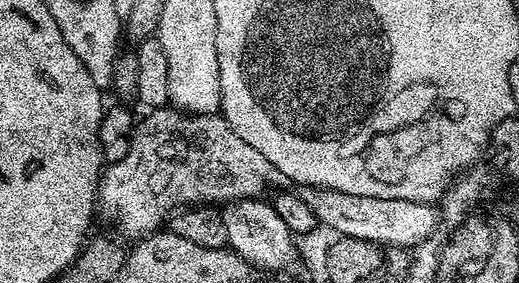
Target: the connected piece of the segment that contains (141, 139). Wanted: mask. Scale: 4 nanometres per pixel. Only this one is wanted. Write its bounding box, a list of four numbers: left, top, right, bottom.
[97,106,279,238]

